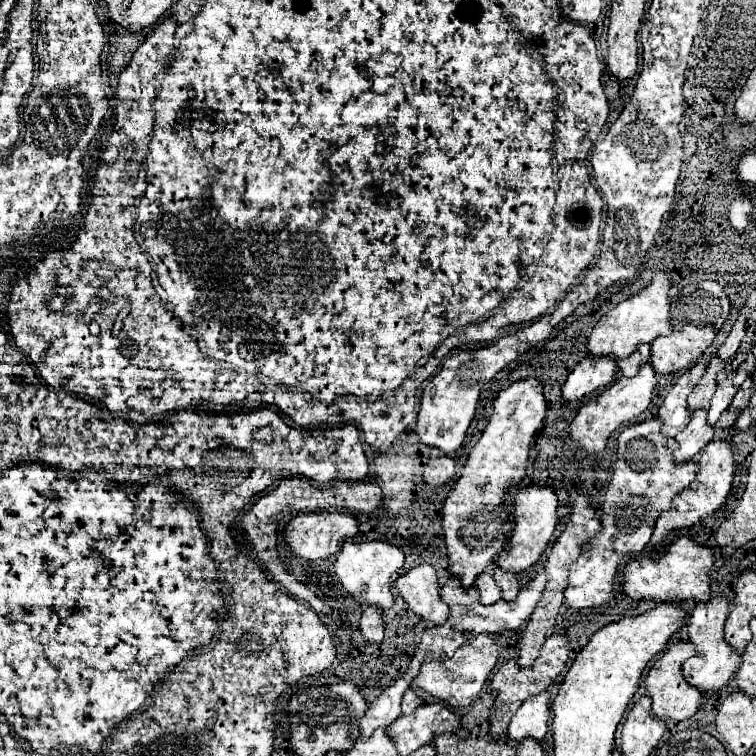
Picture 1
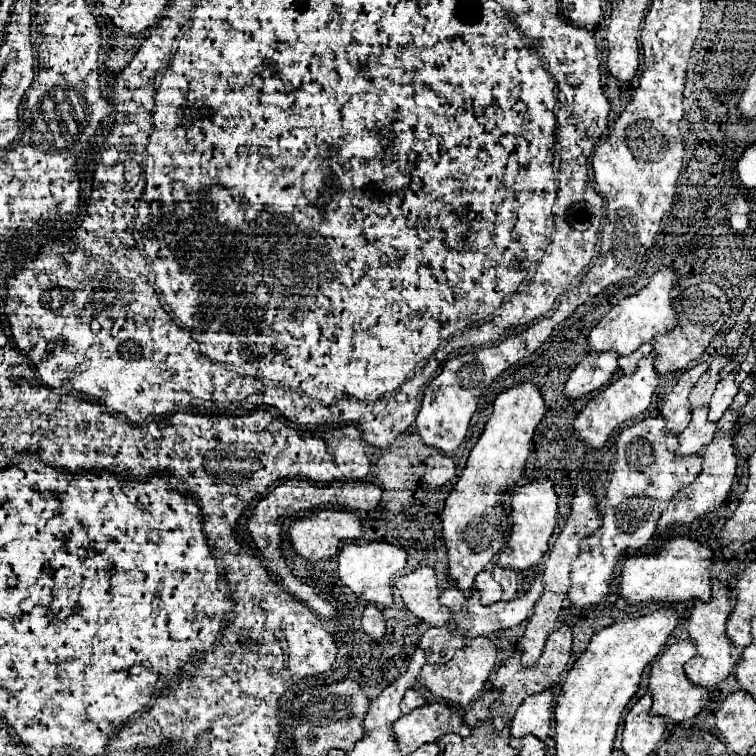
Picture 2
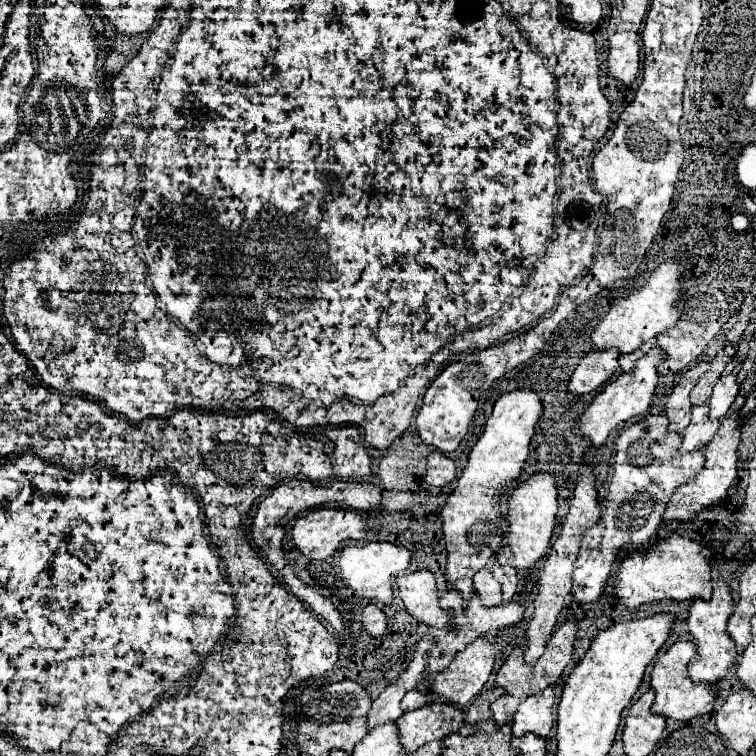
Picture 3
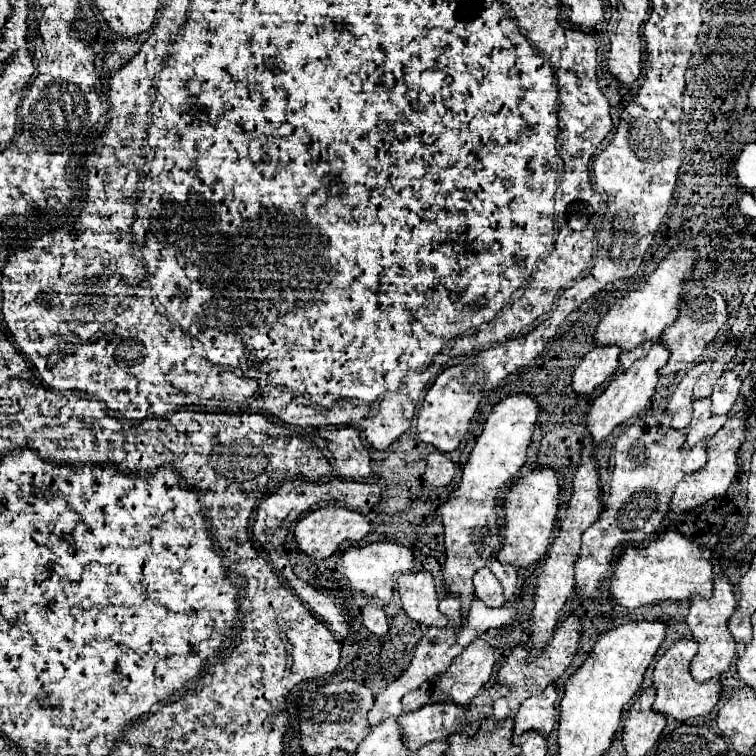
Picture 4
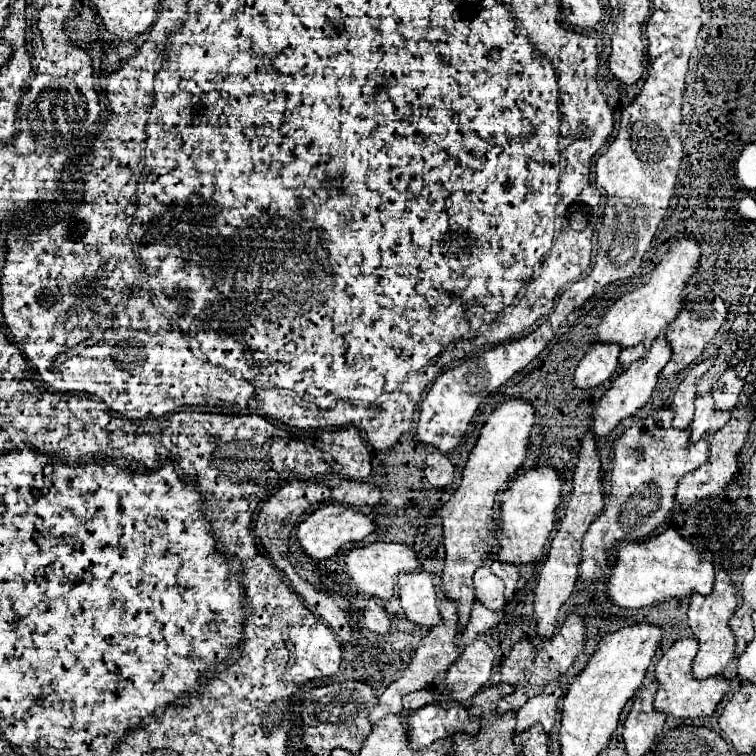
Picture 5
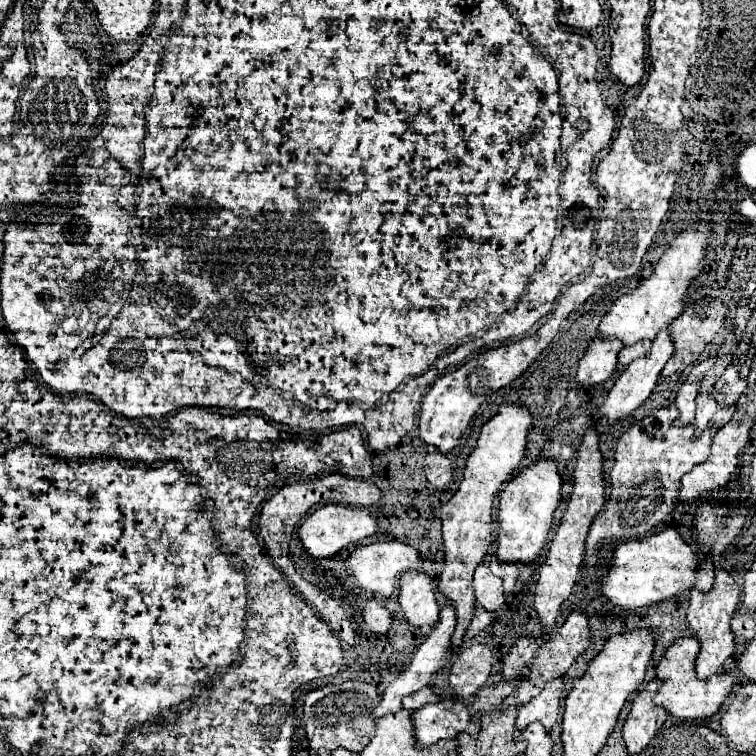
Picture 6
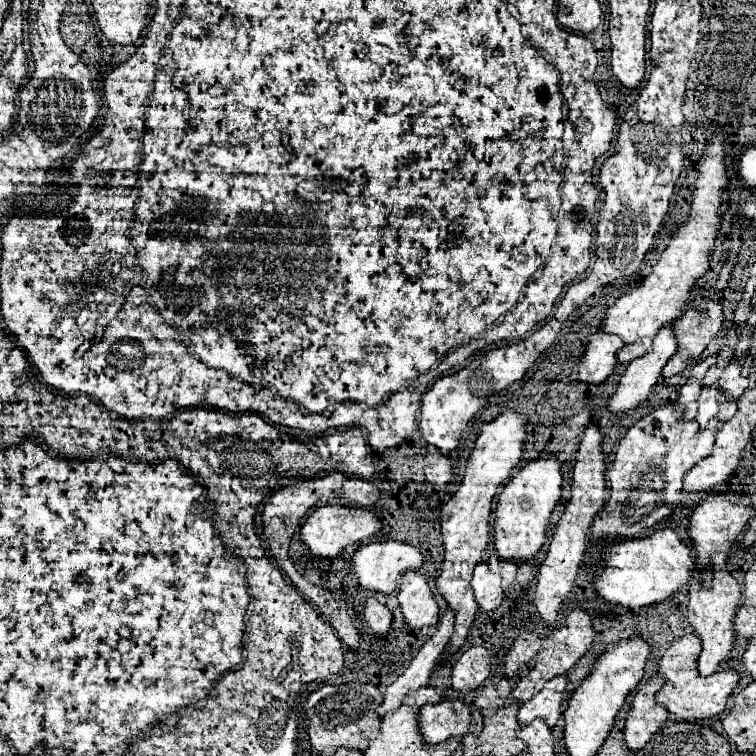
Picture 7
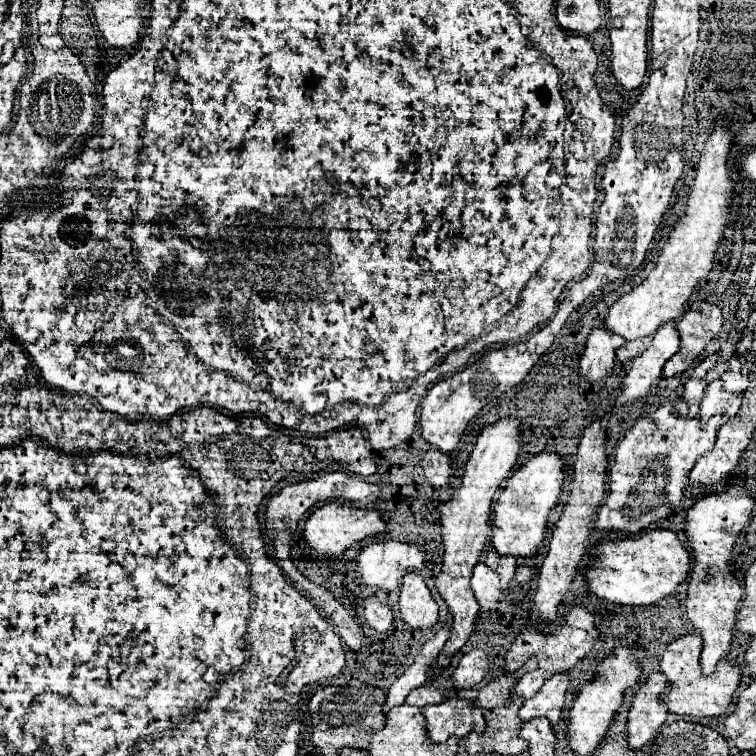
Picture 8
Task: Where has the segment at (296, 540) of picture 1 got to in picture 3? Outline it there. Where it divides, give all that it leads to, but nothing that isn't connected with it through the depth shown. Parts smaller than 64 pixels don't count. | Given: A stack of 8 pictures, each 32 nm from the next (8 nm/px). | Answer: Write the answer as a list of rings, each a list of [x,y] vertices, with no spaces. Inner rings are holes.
[[[321,507],[310,511],[306,516],[297,518],[291,529],[291,536],[296,548],[310,560],[326,560],[338,552],[344,540],[360,540],[366,532],[366,522],[358,512],[338,507]]]

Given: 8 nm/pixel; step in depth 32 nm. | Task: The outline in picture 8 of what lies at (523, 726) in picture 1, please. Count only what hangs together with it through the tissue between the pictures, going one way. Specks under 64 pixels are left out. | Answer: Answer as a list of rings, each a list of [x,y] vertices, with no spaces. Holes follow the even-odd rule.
[[[568,672],[556,674],[550,680],[544,682],[540,692],[532,696],[530,700],[524,700],[518,716],[522,722],[528,722],[536,716],[544,716],[550,720],[552,726],[556,726],[558,716],[562,716],[564,708],[564,694],[568,690]]]

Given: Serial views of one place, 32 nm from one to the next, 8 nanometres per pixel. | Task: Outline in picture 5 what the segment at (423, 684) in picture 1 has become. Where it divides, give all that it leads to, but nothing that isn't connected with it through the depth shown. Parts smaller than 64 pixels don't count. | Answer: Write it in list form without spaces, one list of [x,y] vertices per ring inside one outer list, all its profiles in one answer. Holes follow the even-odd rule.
[[[470,642],[454,660],[444,678],[444,686],[450,690],[452,700],[464,704],[468,698],[472,698],[490,680],[492,662],[494,654],[486,642]]]

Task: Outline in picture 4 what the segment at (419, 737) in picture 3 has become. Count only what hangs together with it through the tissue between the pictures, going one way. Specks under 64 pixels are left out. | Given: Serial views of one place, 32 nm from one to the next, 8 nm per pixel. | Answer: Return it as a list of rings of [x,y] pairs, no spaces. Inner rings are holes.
[[[438,702],[402,714],[398,724],[402,728],[404,746],[414,752],[432,740],[444,740],[450,734],[460,732],[468,722],[462,706],[452,702]]]

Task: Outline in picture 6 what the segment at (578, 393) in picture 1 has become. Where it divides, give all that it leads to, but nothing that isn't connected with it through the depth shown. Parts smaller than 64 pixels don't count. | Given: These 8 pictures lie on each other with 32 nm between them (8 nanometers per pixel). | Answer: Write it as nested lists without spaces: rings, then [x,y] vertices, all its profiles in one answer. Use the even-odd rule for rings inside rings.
[[[596,338],[590,348],[586,350],[584,358],[580,360],[576,382],[584,388],[602,384],[608,380],[618,364],[618,352],[622,350],[620,340],[610,340],[610,338]]]

